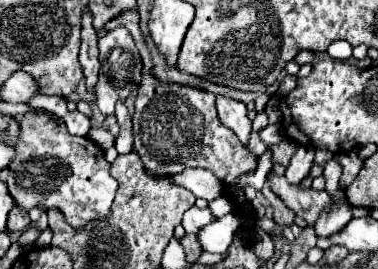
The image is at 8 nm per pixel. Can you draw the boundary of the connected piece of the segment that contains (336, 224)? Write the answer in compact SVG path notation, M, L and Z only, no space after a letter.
M336 202L332 204L330 210L322 212L314 230L318 236L324 236L324 238L330 238L332 234L340 232L348 222L352 220L352 214L350 214L350 208L344 204L344 202Z

